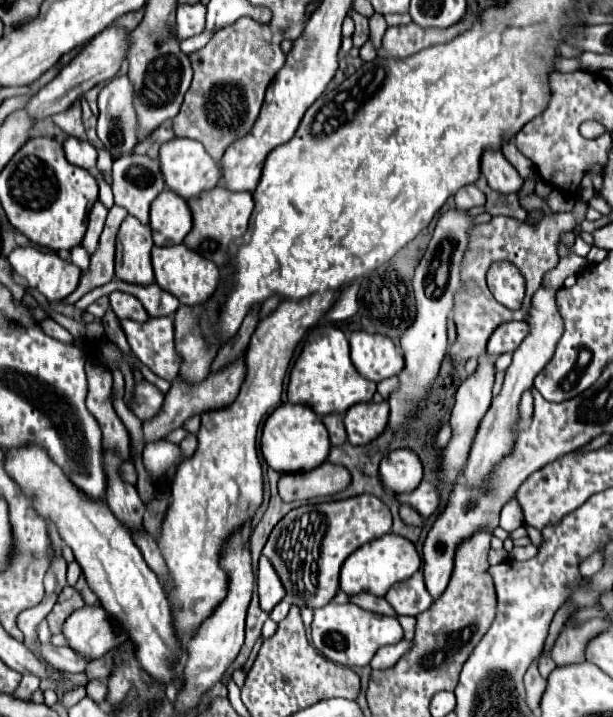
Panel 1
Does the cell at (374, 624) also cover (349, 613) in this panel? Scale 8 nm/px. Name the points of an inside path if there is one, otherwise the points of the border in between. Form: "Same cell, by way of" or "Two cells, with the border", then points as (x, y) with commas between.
Same cell, by way of (374, 621)

